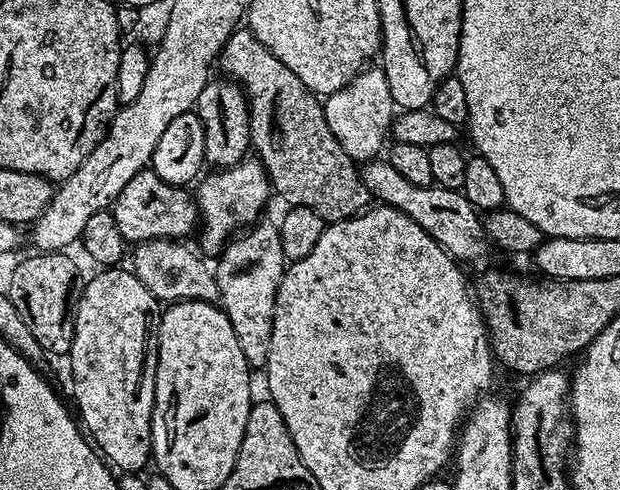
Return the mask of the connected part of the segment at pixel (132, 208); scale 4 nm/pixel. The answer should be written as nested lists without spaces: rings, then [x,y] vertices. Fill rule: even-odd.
[[[150,168],[140,170],[131,176],[131,180],[127,180],[123,192],[119,192],[114,200],[111,211],[119,232],[129,244],[156,238],[185,240],[199,226],[199,211],[194,195],[188,189],[165,183]]]

